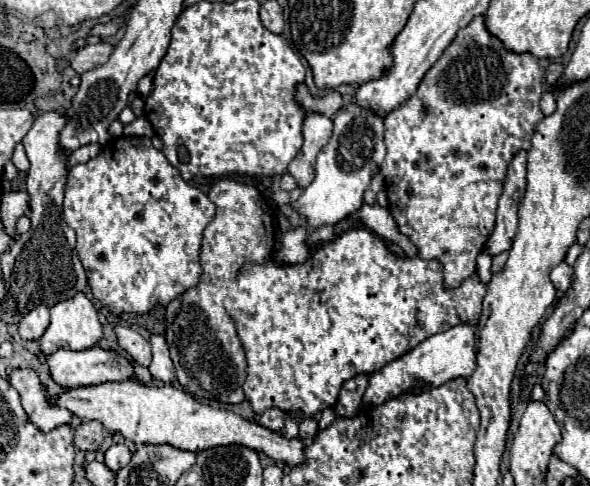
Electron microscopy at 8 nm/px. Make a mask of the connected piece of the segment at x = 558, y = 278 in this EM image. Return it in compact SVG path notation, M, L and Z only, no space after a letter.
M562 261L560 265L556 265L556 267L552 269L550 279L552 279L552 283L554 283L556 289L566 291L566 289L570 287L570 283L572 283L572 275L574 275L574 269L572 269L566 261Z

